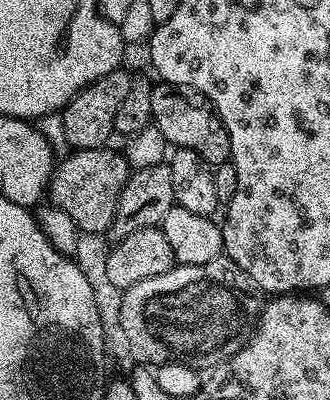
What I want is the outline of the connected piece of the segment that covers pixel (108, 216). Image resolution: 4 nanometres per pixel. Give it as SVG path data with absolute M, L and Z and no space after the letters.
M113 146L94 147L91 151L71 150L55 166L48 184L48 195L54 198L53 206L68 213L77 225L79 232L98 235L109 232L120 193L130 179L132 170L125 154L121 150L113 151Z

